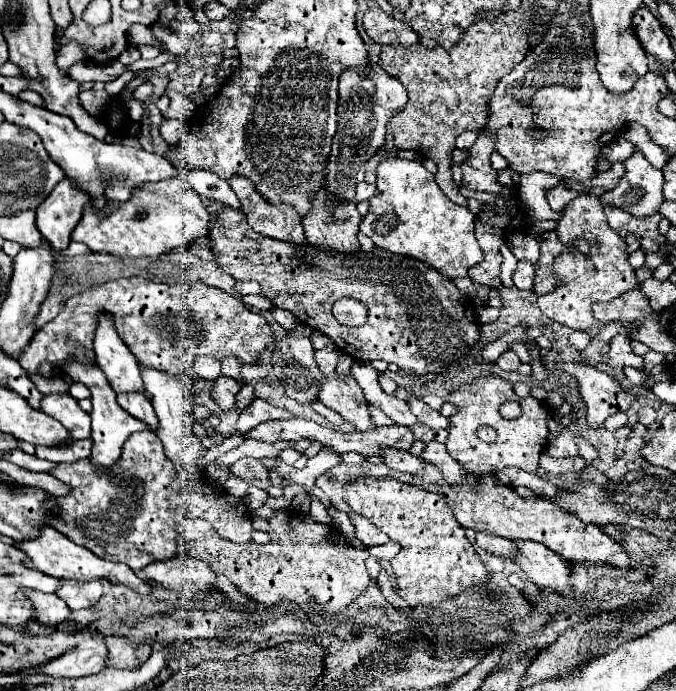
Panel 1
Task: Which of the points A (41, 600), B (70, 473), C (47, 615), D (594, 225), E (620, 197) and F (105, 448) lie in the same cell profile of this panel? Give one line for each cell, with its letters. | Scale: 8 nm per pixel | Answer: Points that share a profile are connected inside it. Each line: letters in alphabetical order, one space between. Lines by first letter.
A C
B
D
E
F

